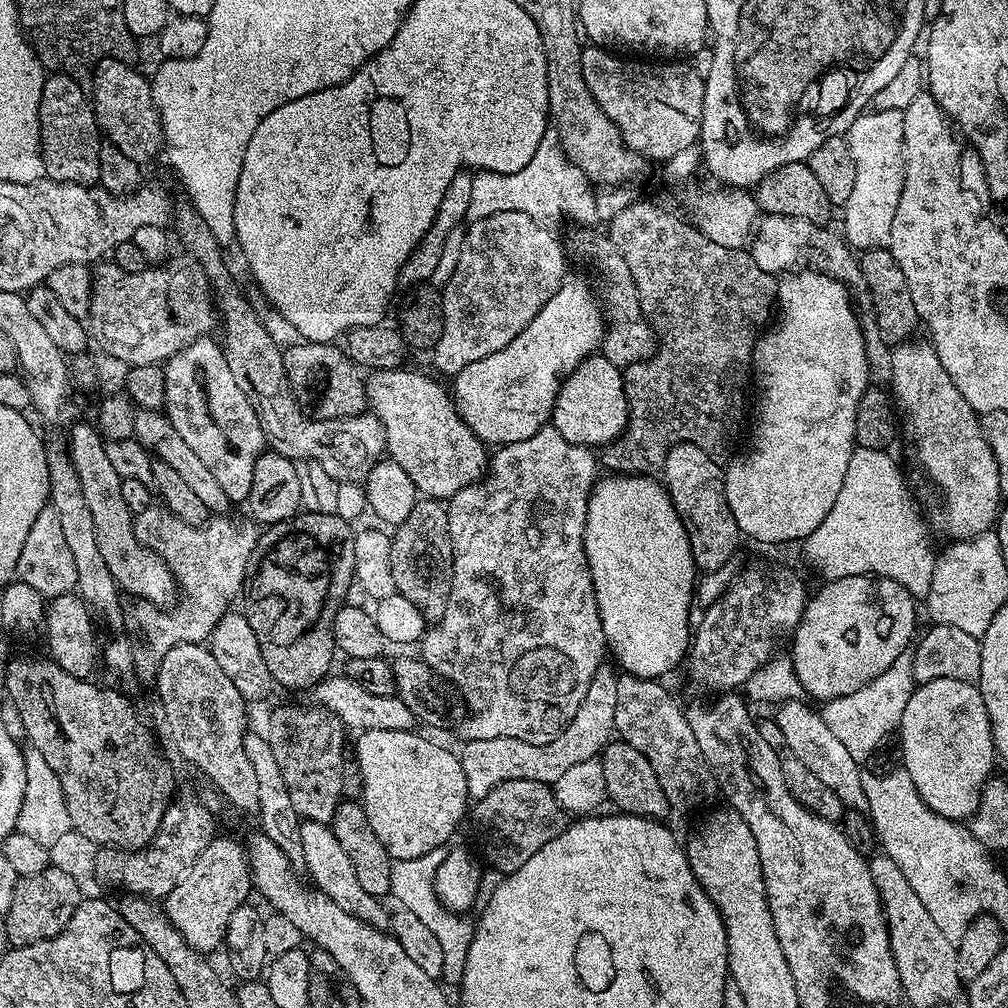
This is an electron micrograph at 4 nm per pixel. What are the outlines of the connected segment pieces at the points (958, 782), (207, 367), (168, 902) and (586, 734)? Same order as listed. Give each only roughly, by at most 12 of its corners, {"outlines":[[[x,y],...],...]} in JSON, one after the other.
{"outlines":[[[976,684],[913,688],[898,743],[922,802],[961,822],[998,760]],[[223,347],[163,365],[163,411],[229,501],[266,437]],[[220,834],[163,897],[194,950],[224,944],[253,895],[247,847]],[[596,671],[558,738],[467,741],[469,797],[533,780],[552,786],[616,732],[618,672]]]}

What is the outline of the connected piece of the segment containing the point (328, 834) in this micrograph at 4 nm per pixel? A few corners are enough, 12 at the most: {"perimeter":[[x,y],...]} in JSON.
{"perimeter":[[304,820],[303,867],[315,887],[367,924],[390,916],[366,894],[331,827]]}

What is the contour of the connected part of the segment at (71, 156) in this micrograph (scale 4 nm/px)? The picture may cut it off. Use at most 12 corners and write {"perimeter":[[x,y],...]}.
{"perimeter":[[45,75],[47,179],[99,185],[102,133],[81,81]]}

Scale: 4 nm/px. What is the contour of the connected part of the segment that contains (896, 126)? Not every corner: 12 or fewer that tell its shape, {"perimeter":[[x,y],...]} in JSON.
{"perimeter":[[898,110],[848,127],[854,190],[842,206],[853,249],[894,226],[904,185]]}

